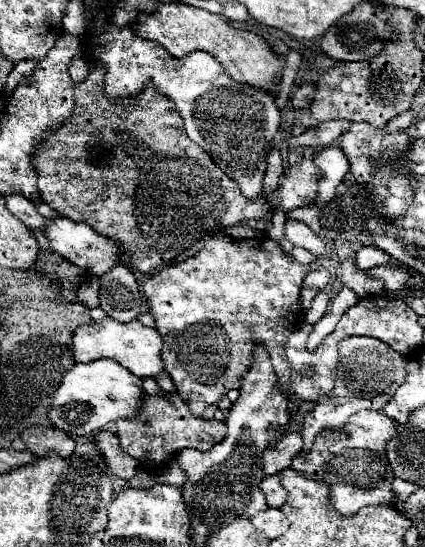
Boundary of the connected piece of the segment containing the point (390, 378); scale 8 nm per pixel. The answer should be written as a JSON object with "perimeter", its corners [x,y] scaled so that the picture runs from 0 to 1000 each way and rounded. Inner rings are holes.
{"perimeter":[[[821,616],[798,627],[798,667],[784,722],[751,729],[732,751],[722,751],[708,799],[713,799],[713,824],[727,824],[736,814],[741,795],[760,784],[802,784],[826,759],[849,748],[901,748],[906,737],[929,722],[929,711],[953,700],[953,664],[958,656],[925,642],[911,627],[878,620],[878,616]]]}

